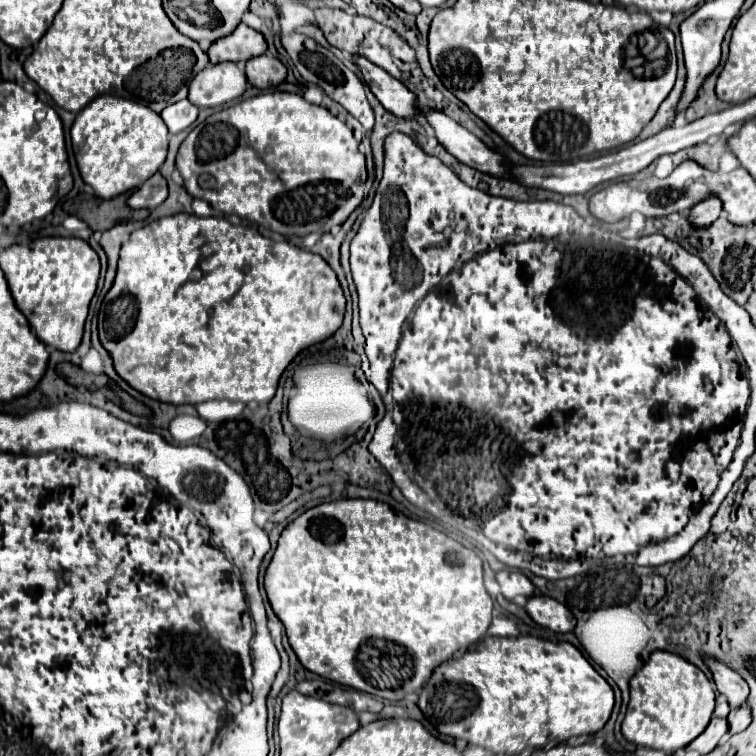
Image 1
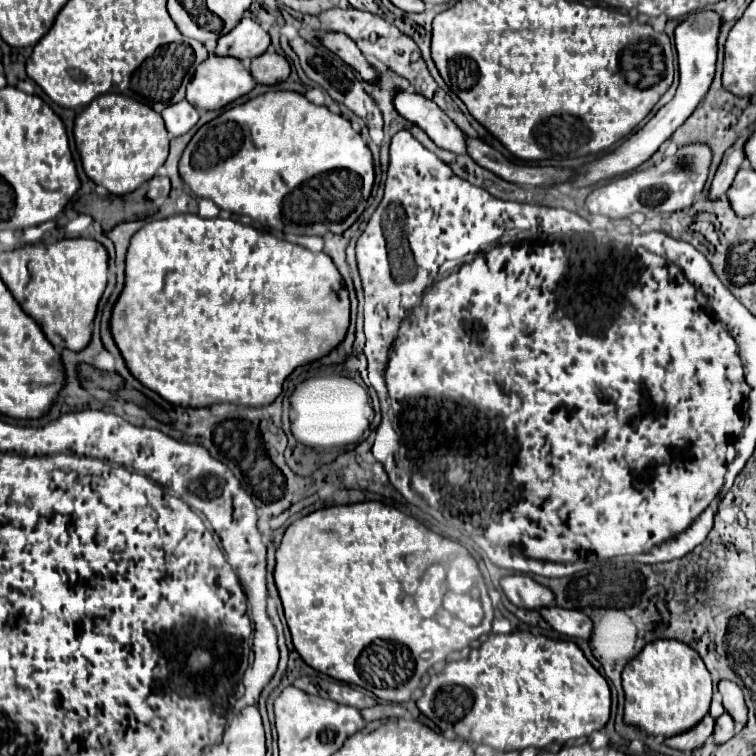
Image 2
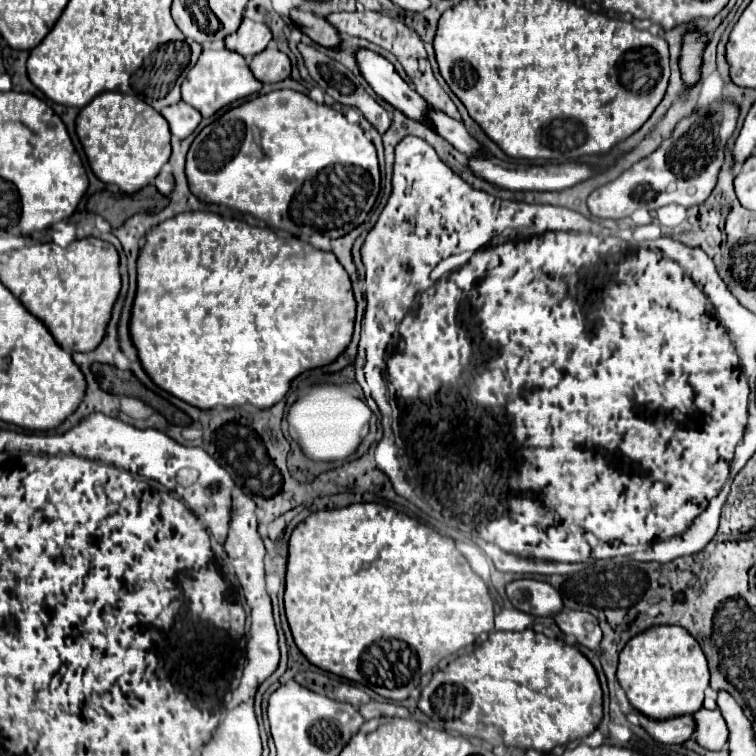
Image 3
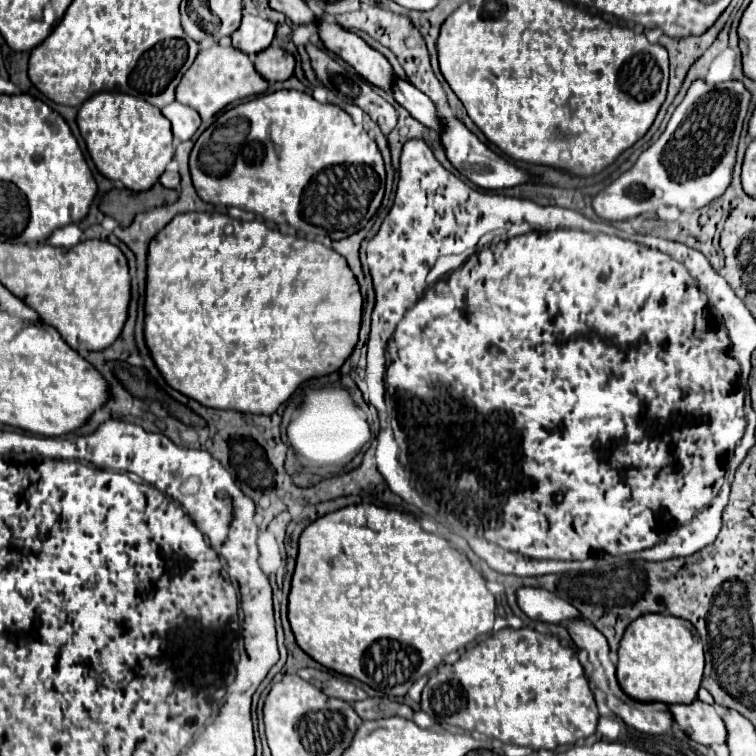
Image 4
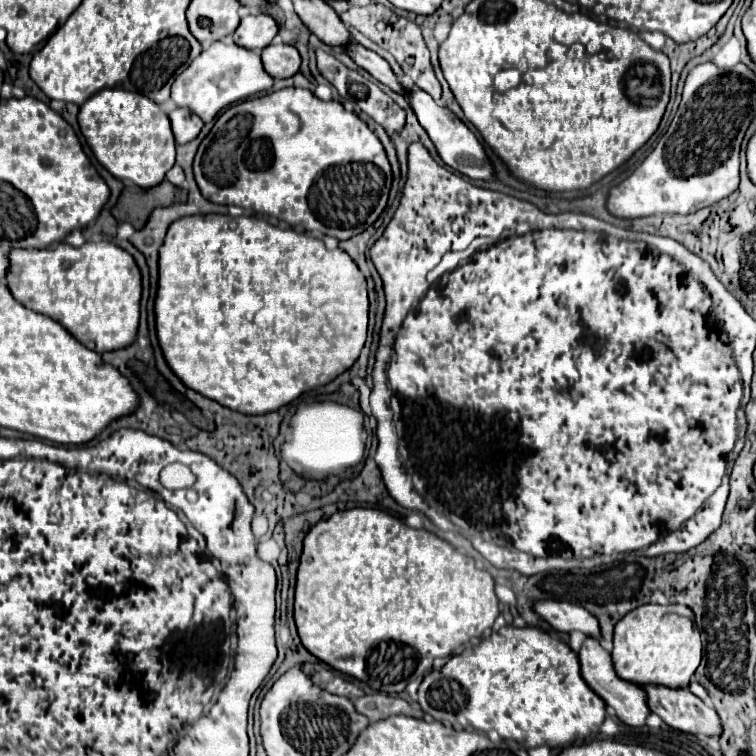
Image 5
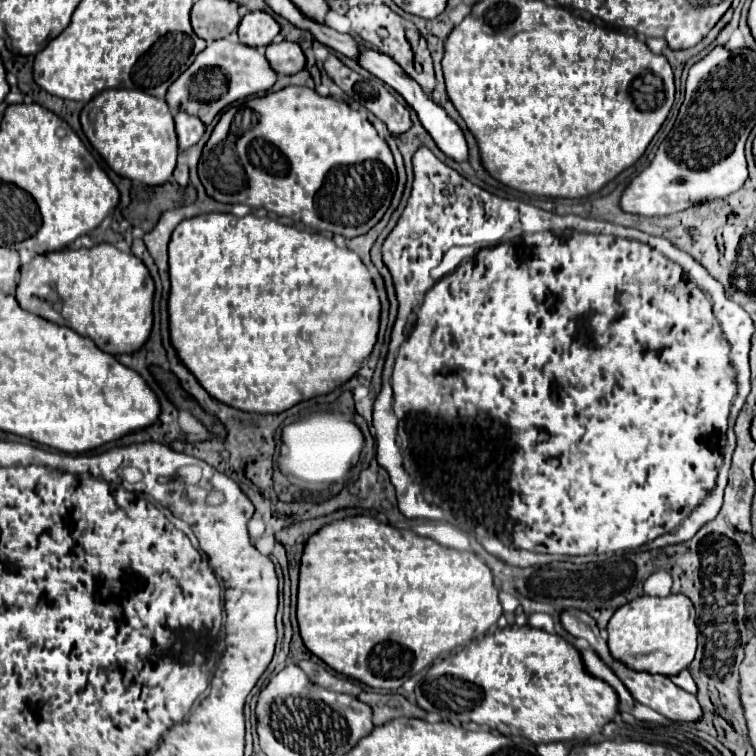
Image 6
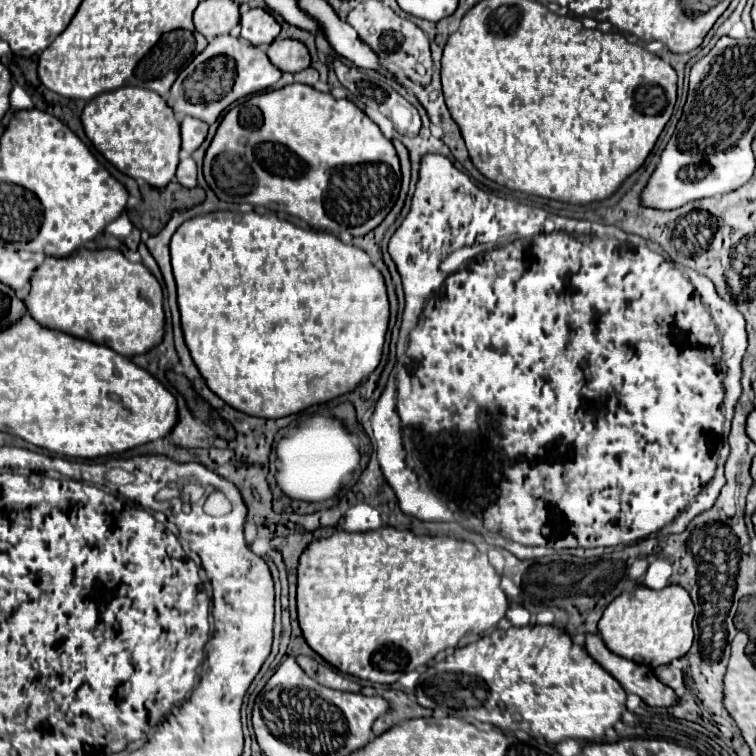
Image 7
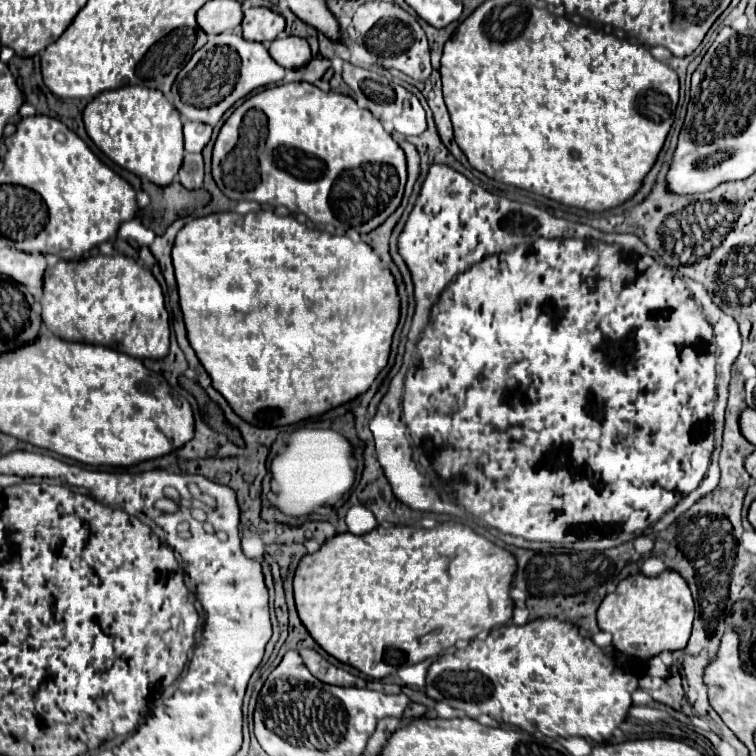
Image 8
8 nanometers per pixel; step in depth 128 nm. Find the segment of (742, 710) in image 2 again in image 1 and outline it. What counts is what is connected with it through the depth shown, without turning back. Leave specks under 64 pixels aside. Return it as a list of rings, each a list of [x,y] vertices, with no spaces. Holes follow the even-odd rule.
[[[708,660],[708,666],[712,670],[716,688],[720,694],[728,698],[730,708],[740,708],[746,704],[748,698],[748,684],[744,678],[740,678],[736,672],[730,672],[724,664],[716,664],[716,660]]]

